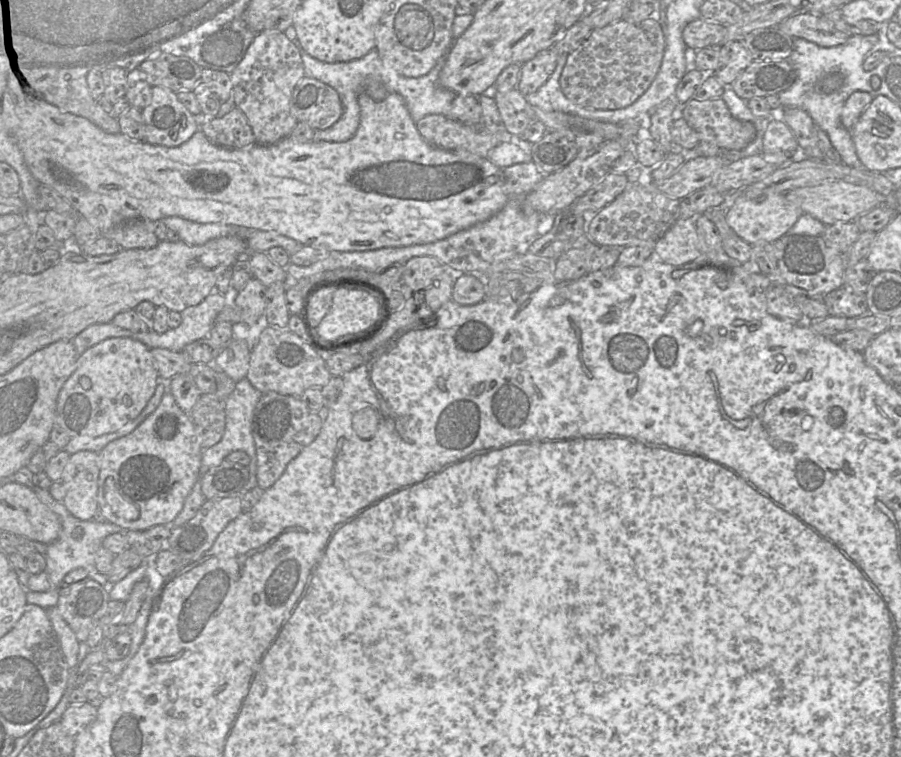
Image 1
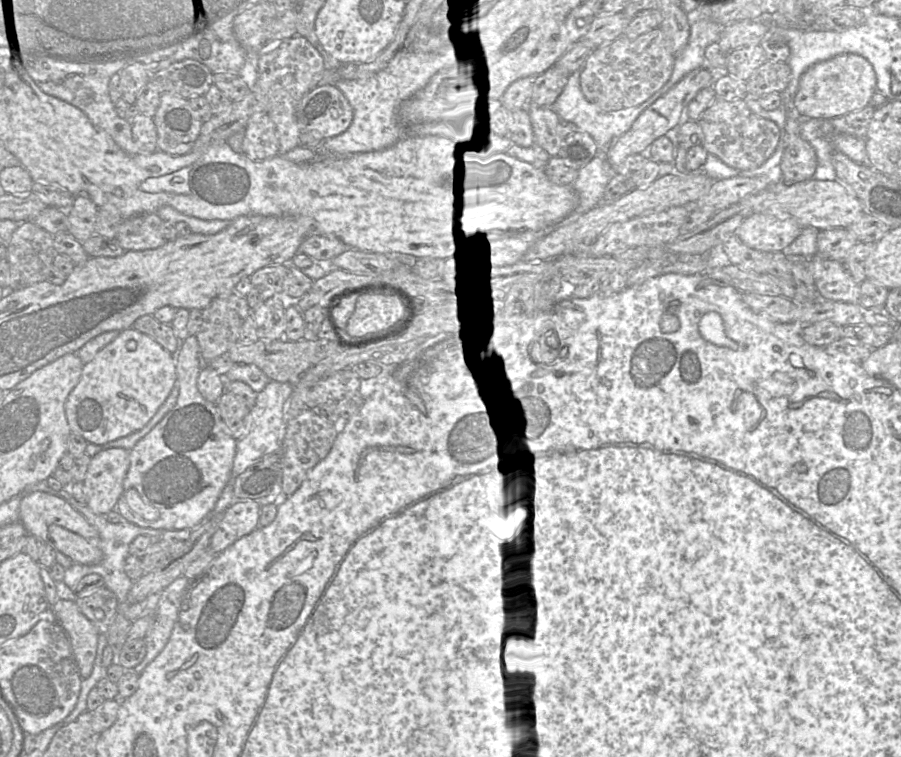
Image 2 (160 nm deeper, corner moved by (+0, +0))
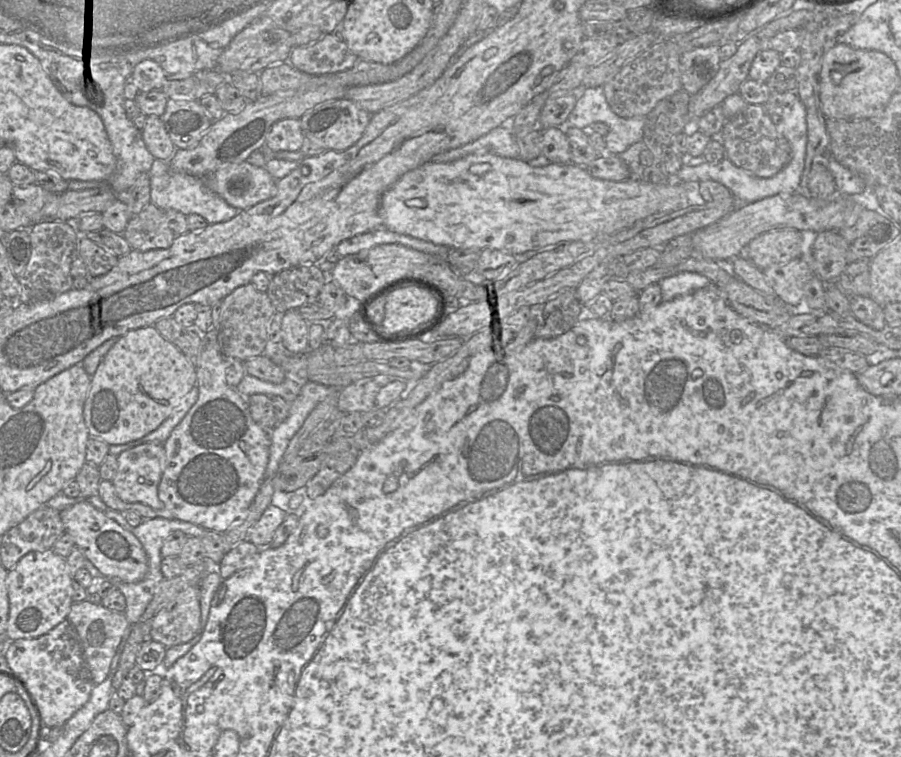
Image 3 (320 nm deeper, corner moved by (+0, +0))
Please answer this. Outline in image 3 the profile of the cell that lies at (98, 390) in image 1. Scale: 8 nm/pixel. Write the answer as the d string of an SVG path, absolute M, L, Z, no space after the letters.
M153 325L130 331L119 338L91 376L83 409L89 434L109 445L138 440L157 429L196 382L195 366Z

